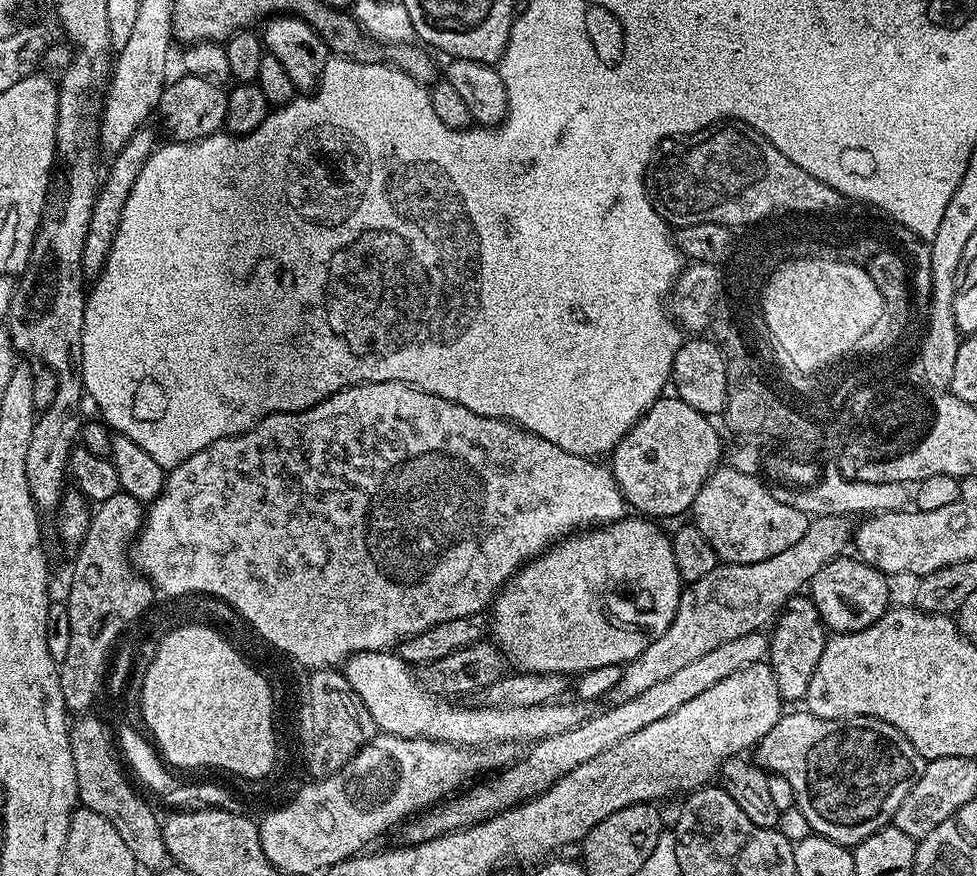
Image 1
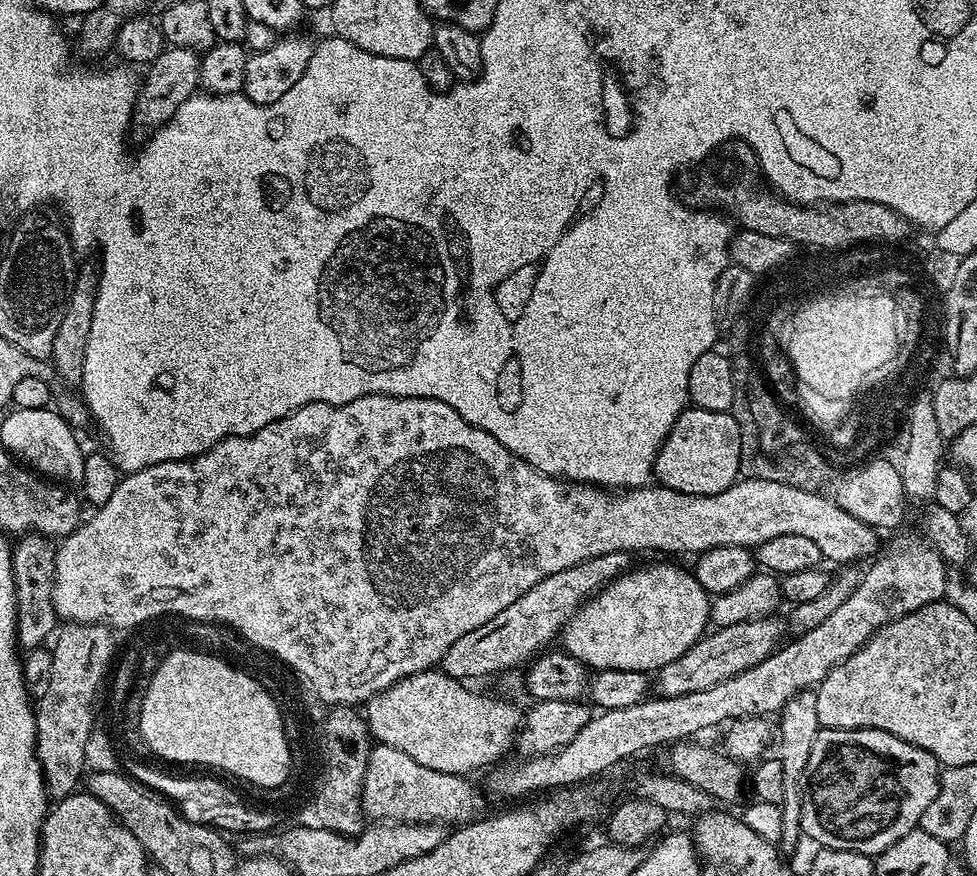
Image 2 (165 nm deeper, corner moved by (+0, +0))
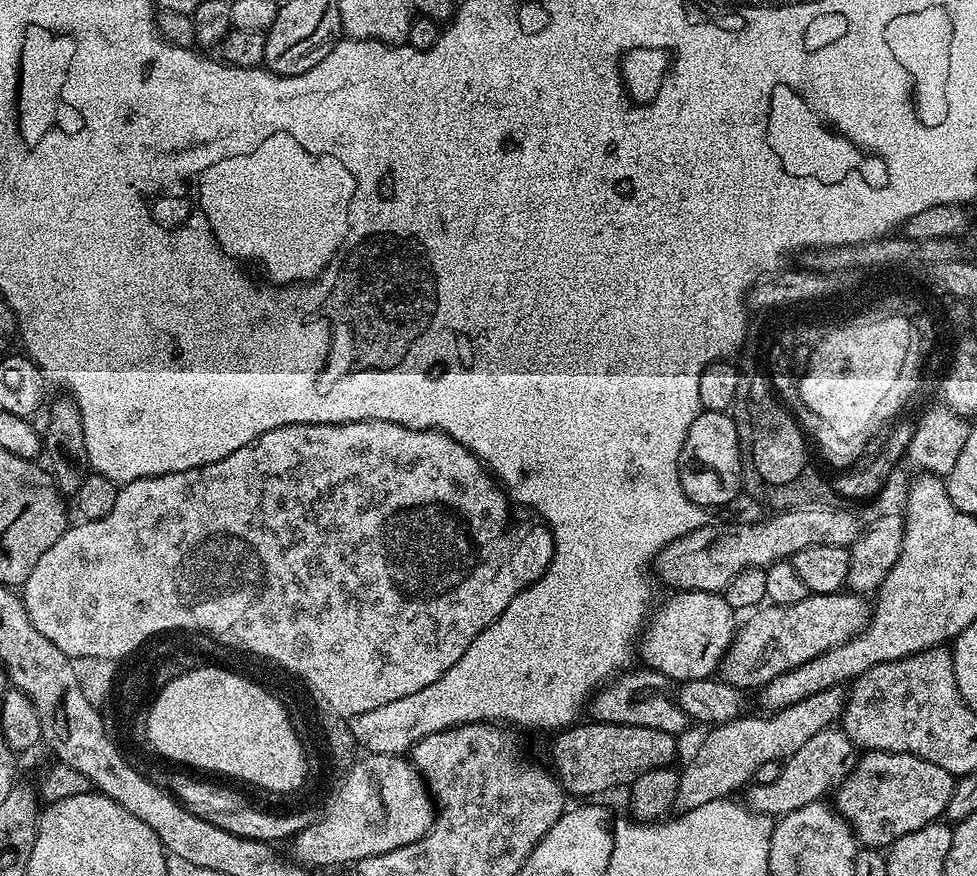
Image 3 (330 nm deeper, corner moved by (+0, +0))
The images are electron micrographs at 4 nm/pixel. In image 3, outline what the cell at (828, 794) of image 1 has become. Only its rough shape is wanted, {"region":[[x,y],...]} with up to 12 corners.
{"region":[[865,751],[834,789],[861,845],[947,813],[957,777]]}

